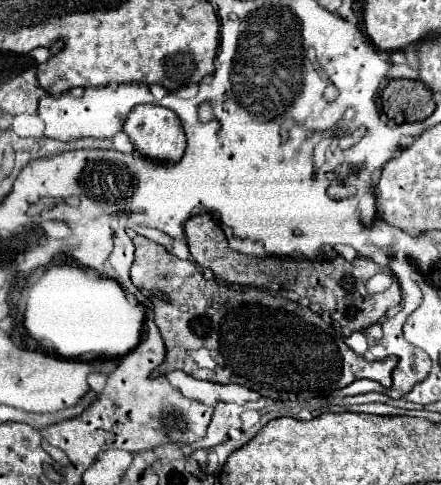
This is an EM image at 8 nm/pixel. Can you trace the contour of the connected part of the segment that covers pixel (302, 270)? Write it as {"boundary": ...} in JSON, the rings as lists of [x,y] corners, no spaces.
{"boundary":[[[195,215],[185,223],[185,235],[187,245],[193,261],[205,269],[211,269],[215,277],[221,277],[229,283],[237,283],[243,275],[243,285],[259,285],[267,287],[269,291],[293,291],[299,295],[299,299],[309,299],[311,305],[317,305],[321,311],[329,311],[331,319],[341,325],[341,331],[345,337],[349,337],[355,331],[361,331],[363,327],[369,327],[373,323],[379,323],[385,315],[385,311],[393,305],[401,303],[401,289],[395,281],[387,291],[369,295],[365,289],[365,281],[373,277],[375,273],[383,271],[375,261],[357,257],[353,263],[347,263],[343,257],[335,257],[333,261],[309,261],[309,259],[281,259],[281,257],[251,257],[241,255],[237,251],[231,251],[227,245],[227,239],[215,223],[211,215]]]}

